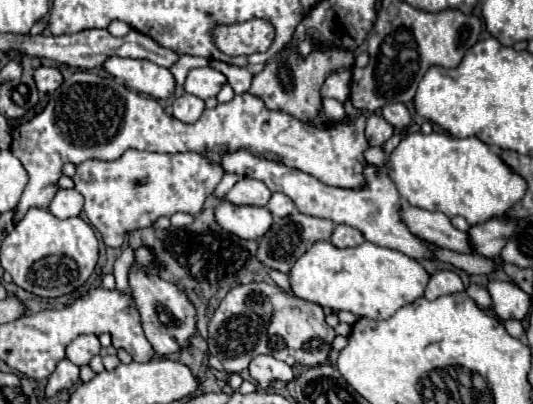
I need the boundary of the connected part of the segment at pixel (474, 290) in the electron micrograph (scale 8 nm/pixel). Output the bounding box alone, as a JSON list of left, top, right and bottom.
[466,284,492,312]

